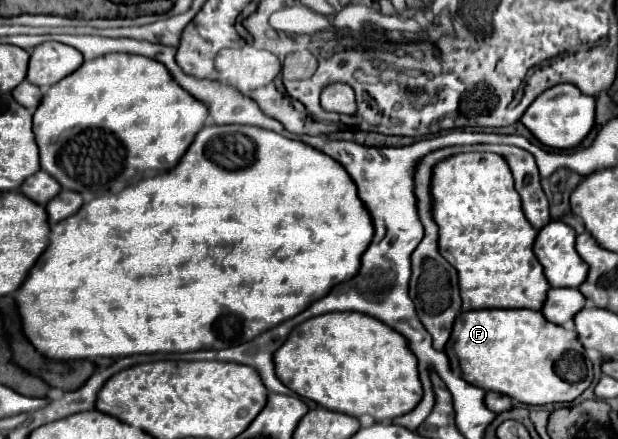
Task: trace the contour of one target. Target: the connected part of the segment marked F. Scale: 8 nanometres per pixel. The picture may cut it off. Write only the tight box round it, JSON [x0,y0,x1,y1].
[446,309,592,405]

